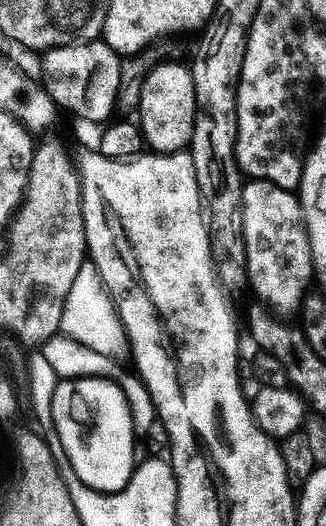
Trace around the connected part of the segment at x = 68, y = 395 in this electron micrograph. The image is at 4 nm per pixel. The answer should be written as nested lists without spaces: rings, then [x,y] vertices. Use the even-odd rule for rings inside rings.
[[[60,378],[52,395],[51,417],[79,481],[106,493],[120,491],[131,480],[137,466],[137,432],[126,395],[114,378]]]

